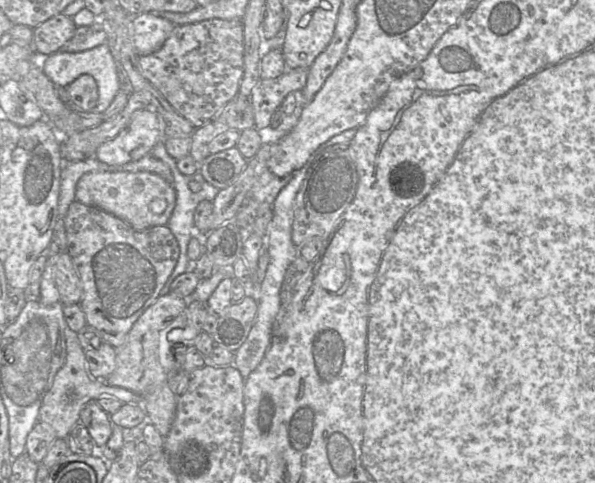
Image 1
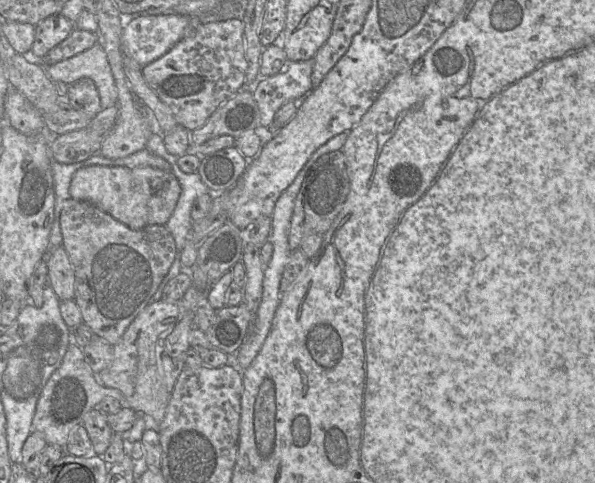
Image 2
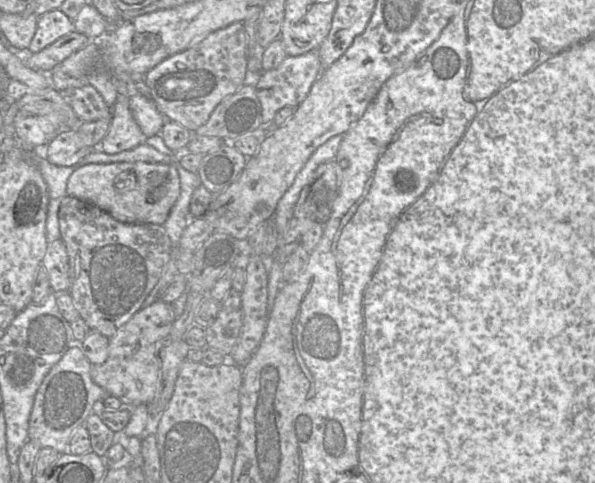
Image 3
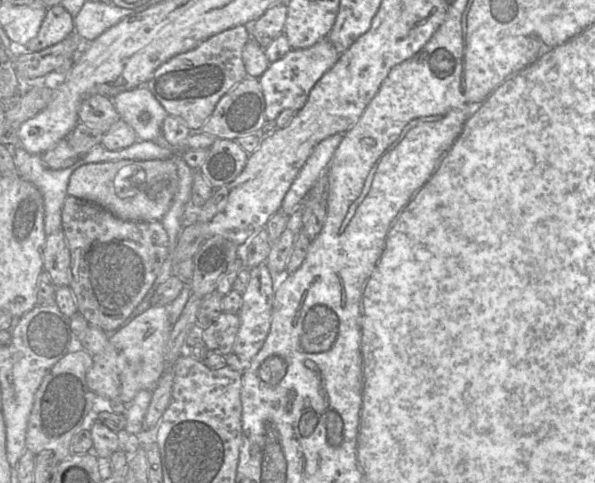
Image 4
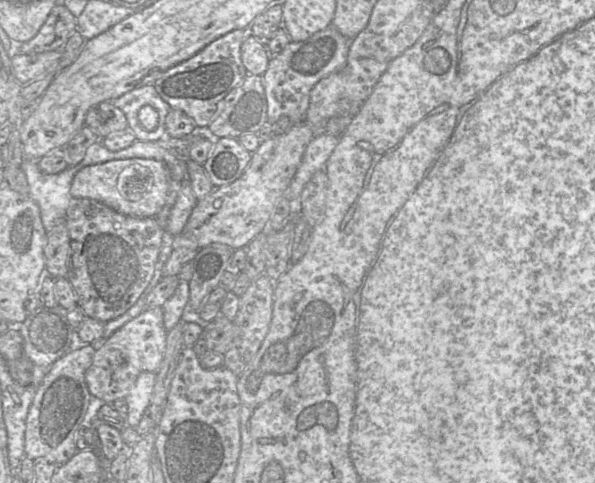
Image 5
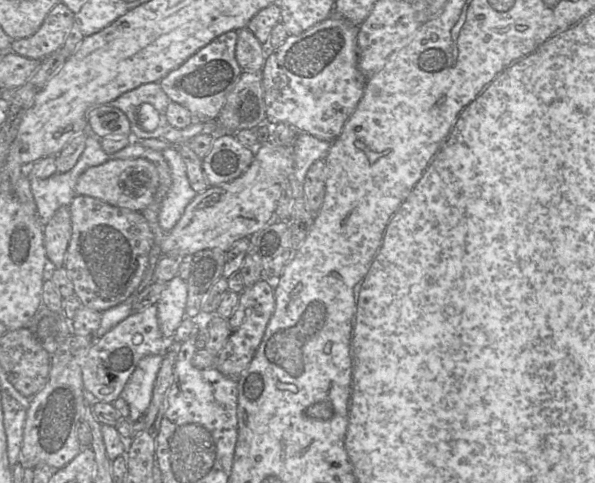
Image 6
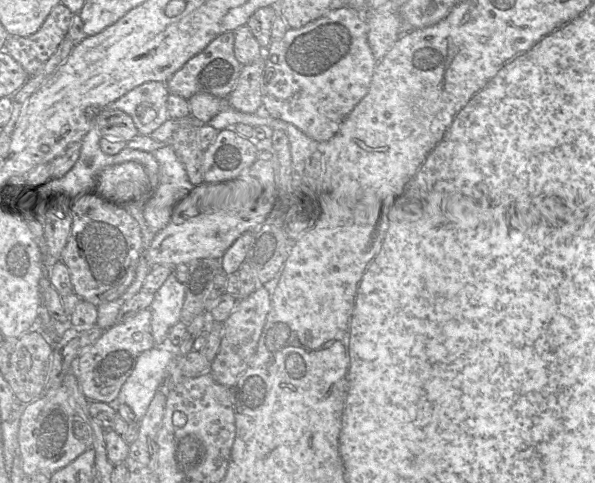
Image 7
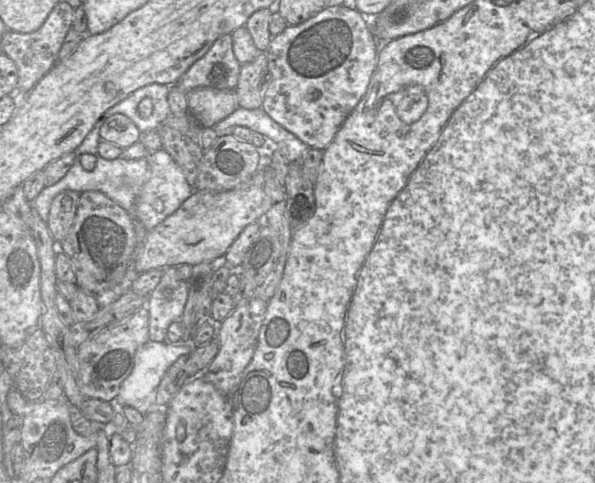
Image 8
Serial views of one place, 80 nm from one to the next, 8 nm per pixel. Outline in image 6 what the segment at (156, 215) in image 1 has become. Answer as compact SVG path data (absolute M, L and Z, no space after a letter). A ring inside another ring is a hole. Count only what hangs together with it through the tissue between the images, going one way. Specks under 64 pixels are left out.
M145 158L114 159L85 170L78 178L77 195L90 196L111 206L142 212L153 201L159 186L156 166Z

